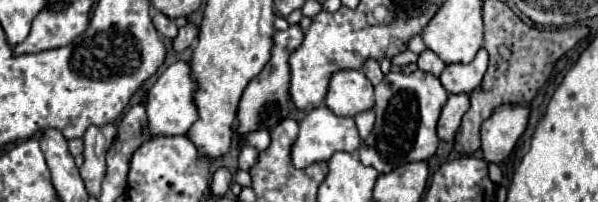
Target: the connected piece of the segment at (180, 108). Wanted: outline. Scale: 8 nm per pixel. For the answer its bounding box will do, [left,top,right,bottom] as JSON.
[146,62,198,136]

